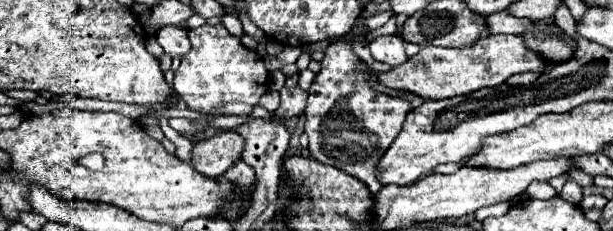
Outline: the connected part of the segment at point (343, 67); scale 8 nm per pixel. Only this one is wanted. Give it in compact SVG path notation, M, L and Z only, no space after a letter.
M338 39L324 51L322 69L308 91L310 97L304 131L310 141L308 151L316 161L338 167L340 171L360 179L368 185L370 193L376 195L382 189L382 183L378 183L374 175L378 159L382 159L400 133L406 115L412 111L412 103L400 95L392 97L378 93L372 87L370 79L374 73L352 51L354 41L356 39Z

